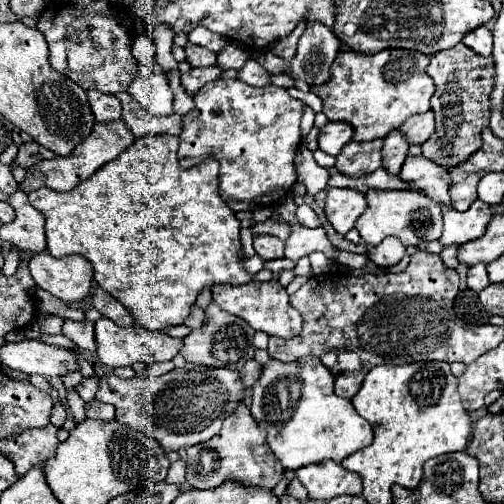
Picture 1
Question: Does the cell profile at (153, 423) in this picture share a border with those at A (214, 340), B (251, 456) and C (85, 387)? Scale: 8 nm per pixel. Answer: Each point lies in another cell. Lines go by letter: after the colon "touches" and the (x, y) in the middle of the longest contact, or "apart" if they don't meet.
A: touches (212, 366)
B: touches (221, 426)
C: touches (97, 387)

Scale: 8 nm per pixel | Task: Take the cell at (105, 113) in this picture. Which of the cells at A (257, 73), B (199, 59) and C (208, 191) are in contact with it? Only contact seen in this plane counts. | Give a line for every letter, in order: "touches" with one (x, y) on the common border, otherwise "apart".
A: apart
B: apart
C: apart

